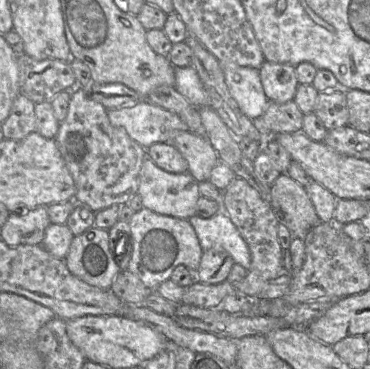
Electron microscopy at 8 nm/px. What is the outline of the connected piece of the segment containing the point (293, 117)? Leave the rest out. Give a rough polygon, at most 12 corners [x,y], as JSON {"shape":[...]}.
{"shape":[[294,100],[269,102],[258,121],[269,136],[299,133],[304,114]]}

